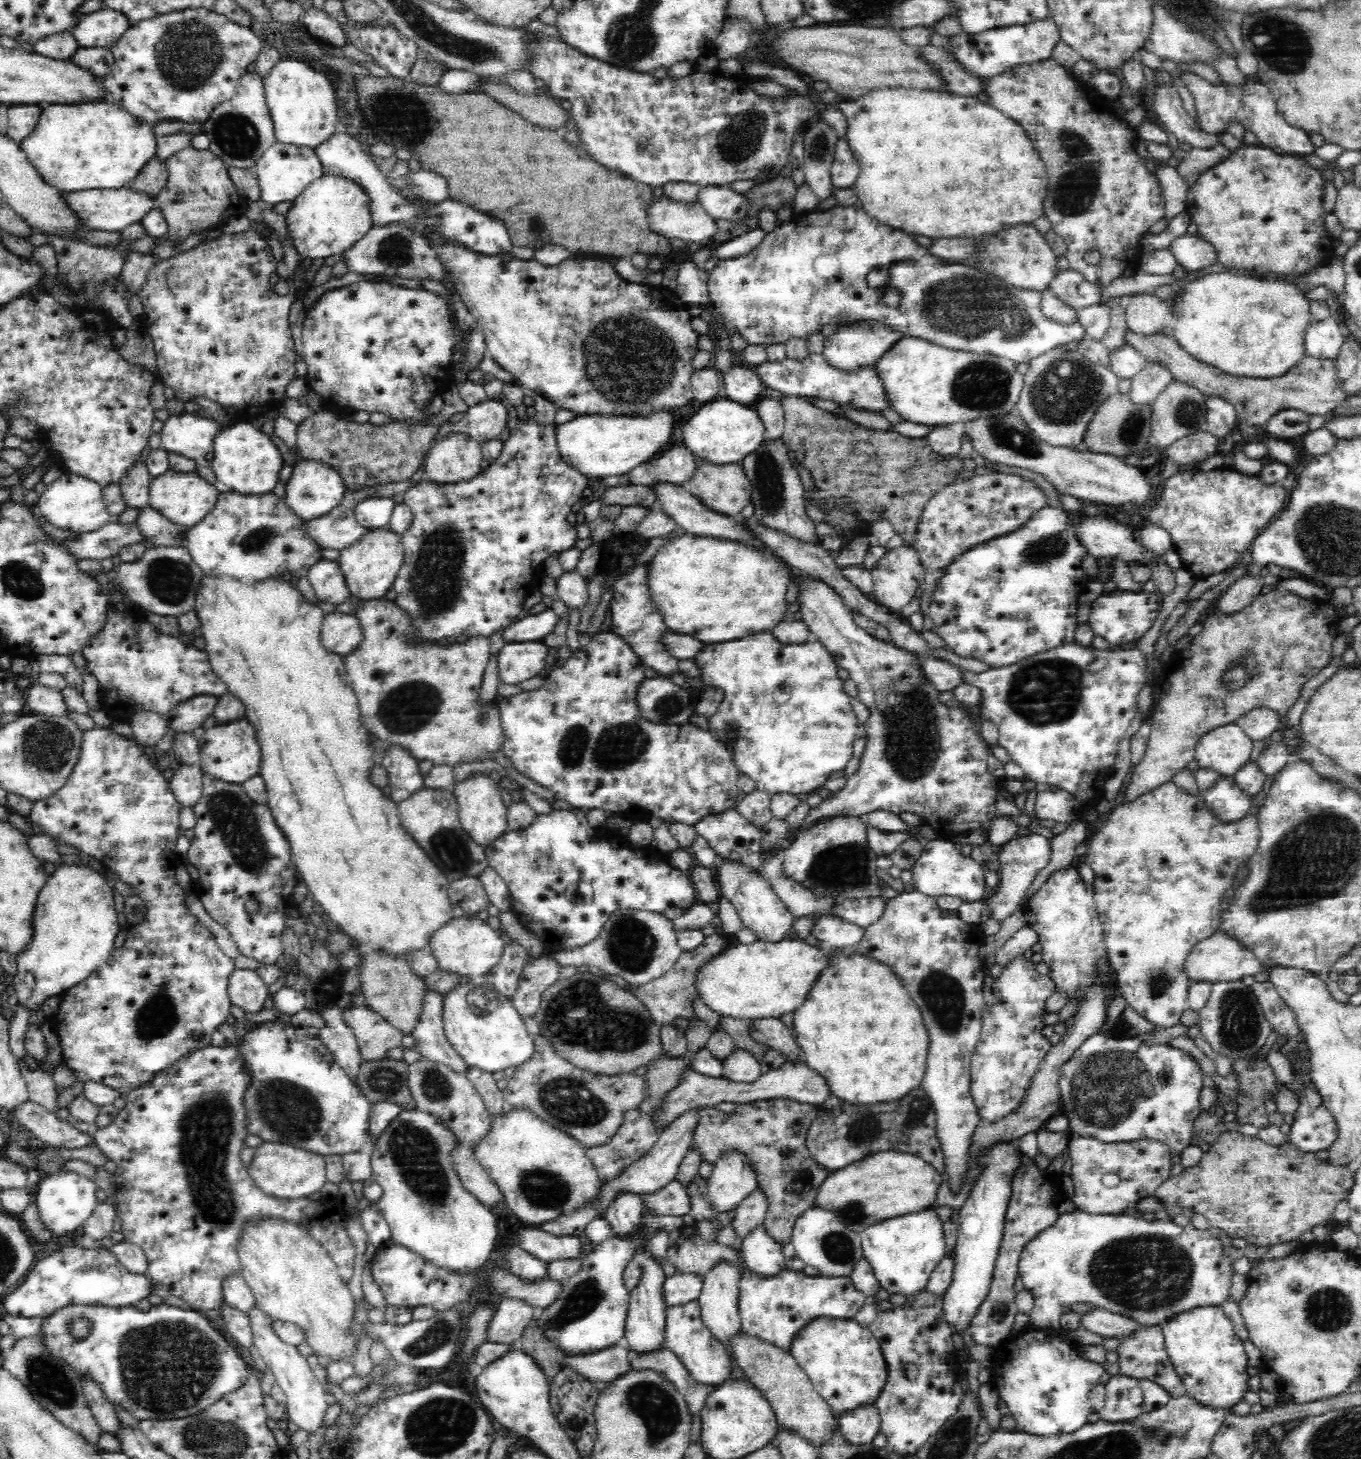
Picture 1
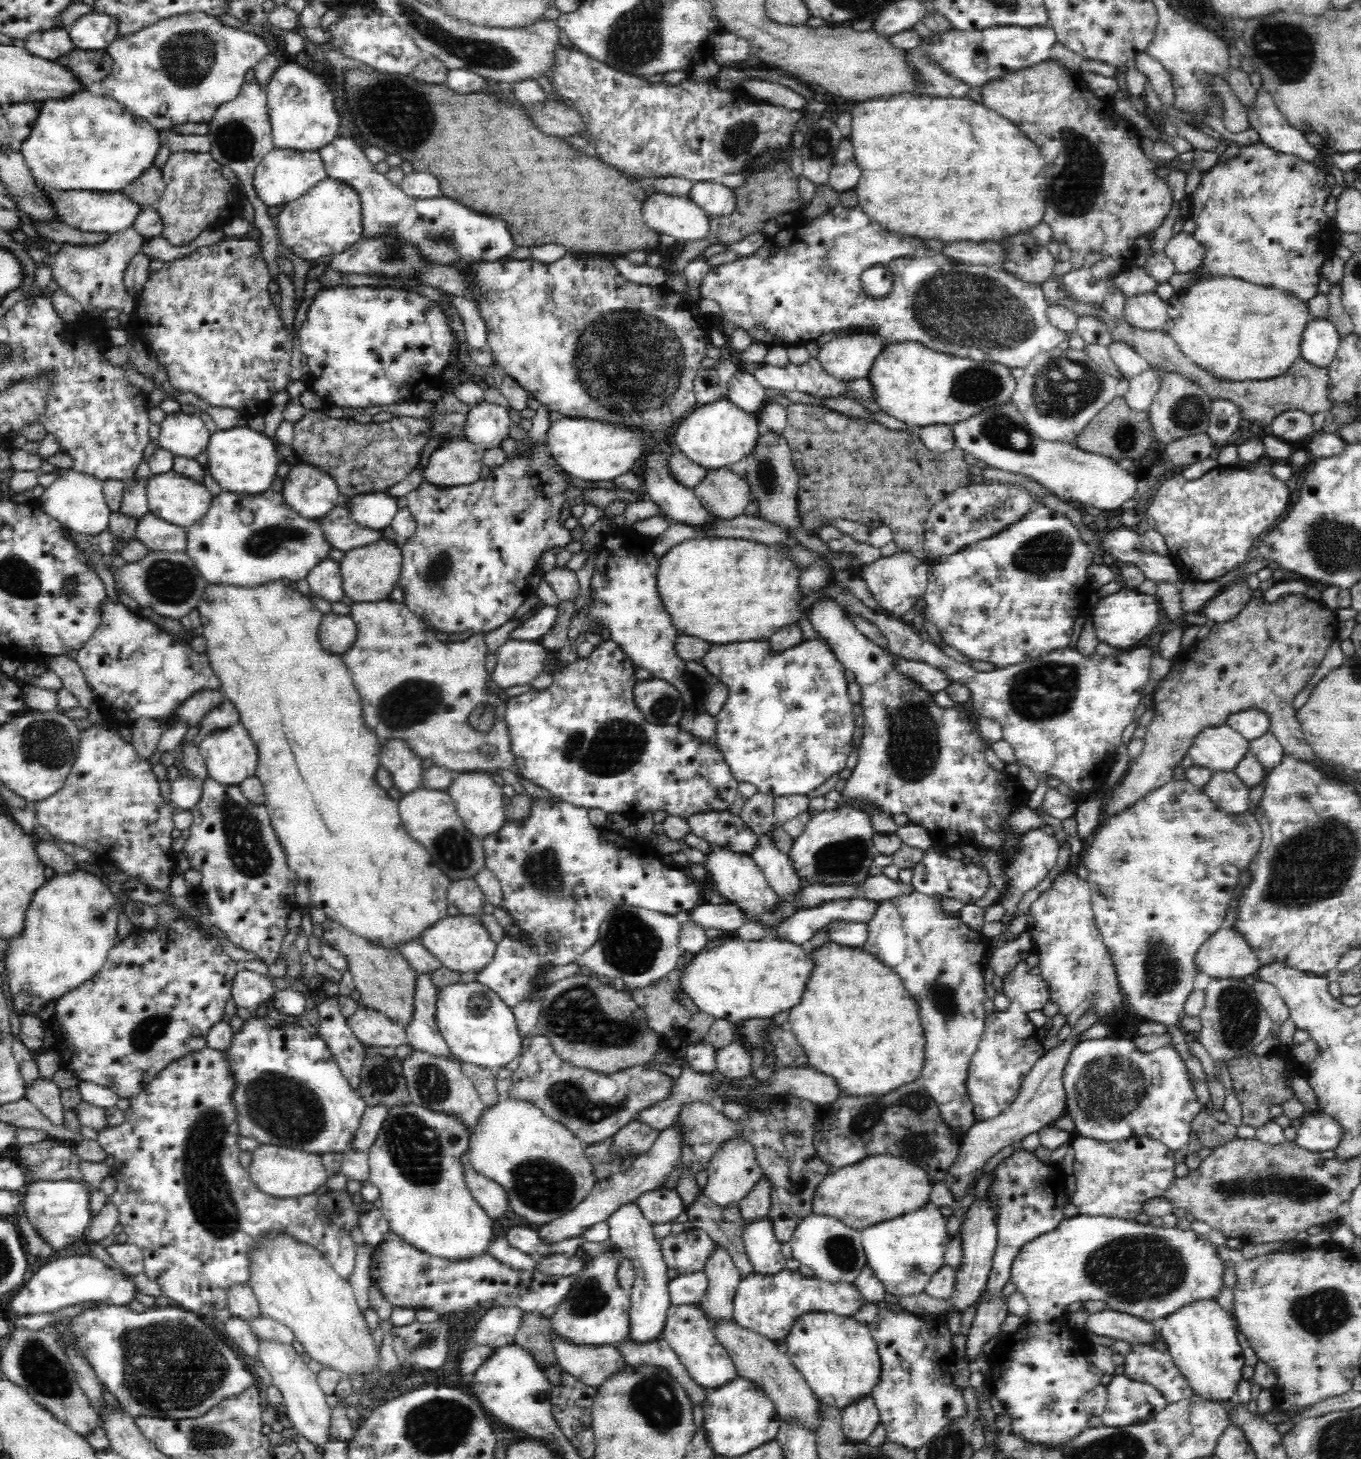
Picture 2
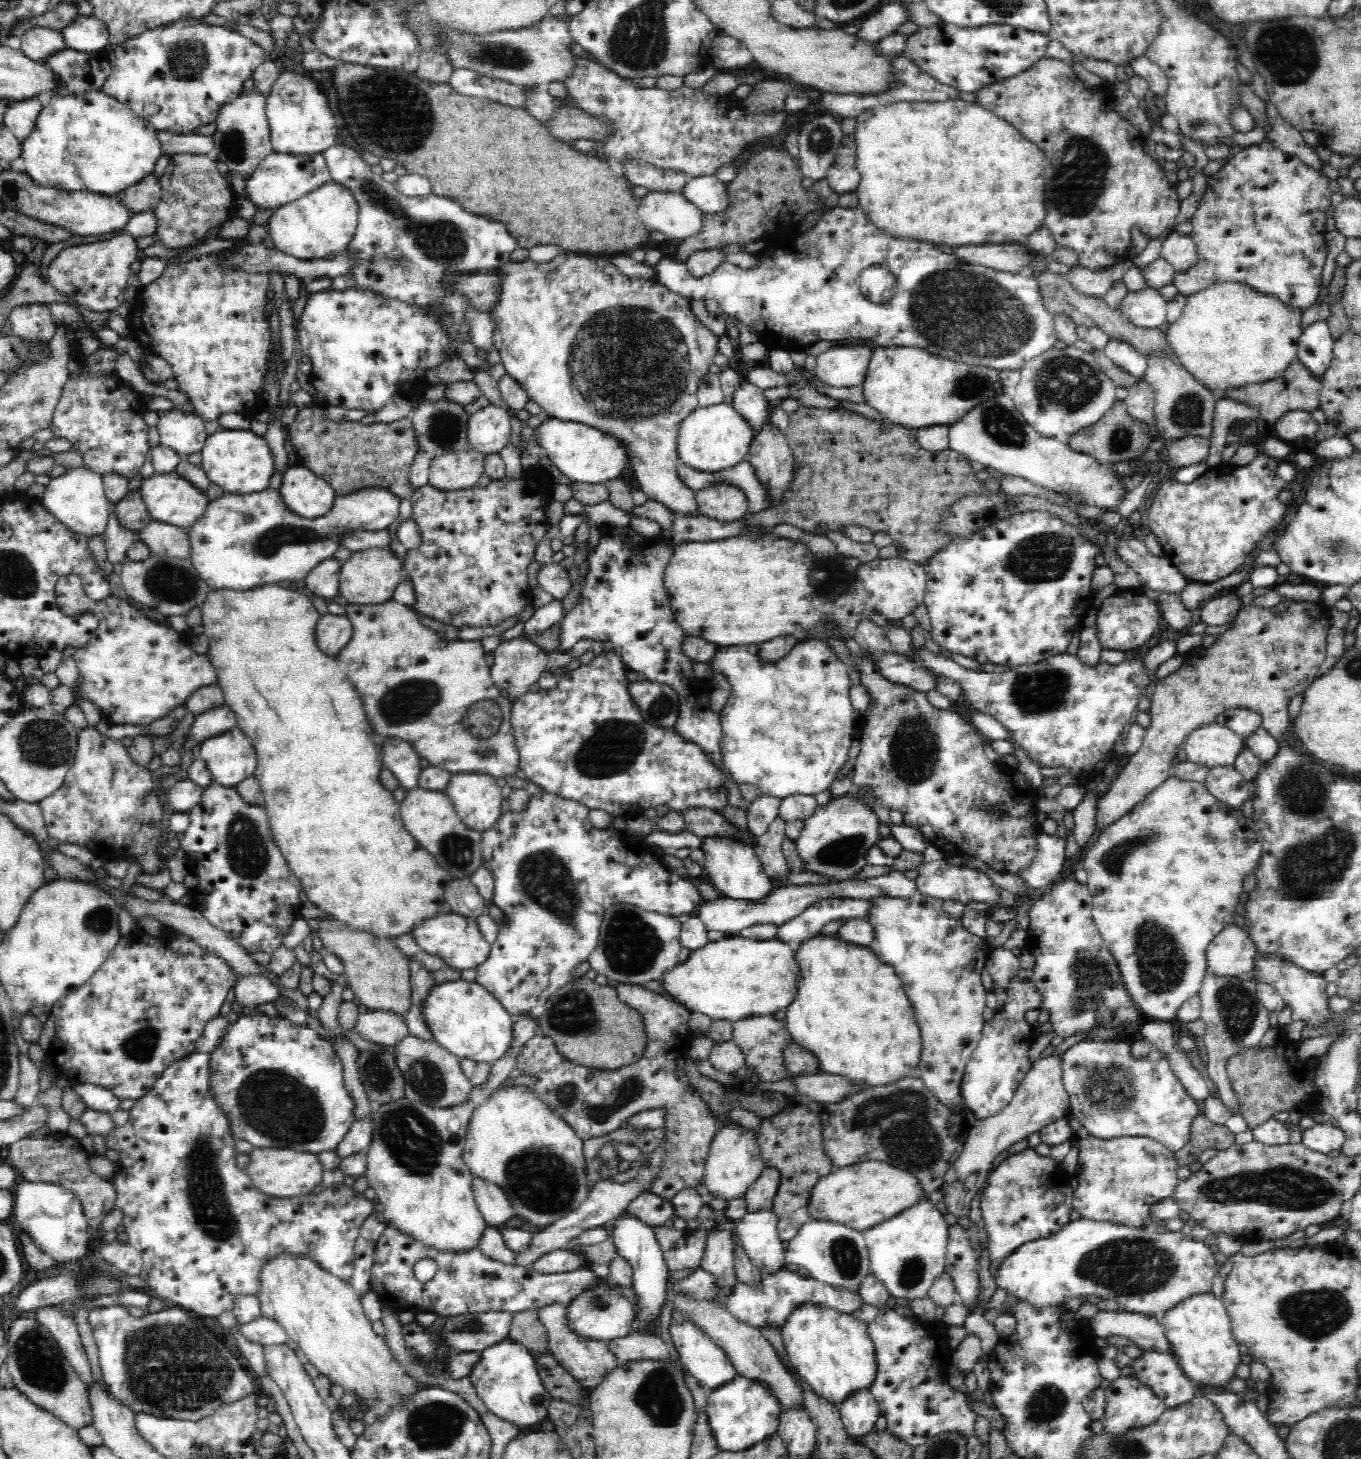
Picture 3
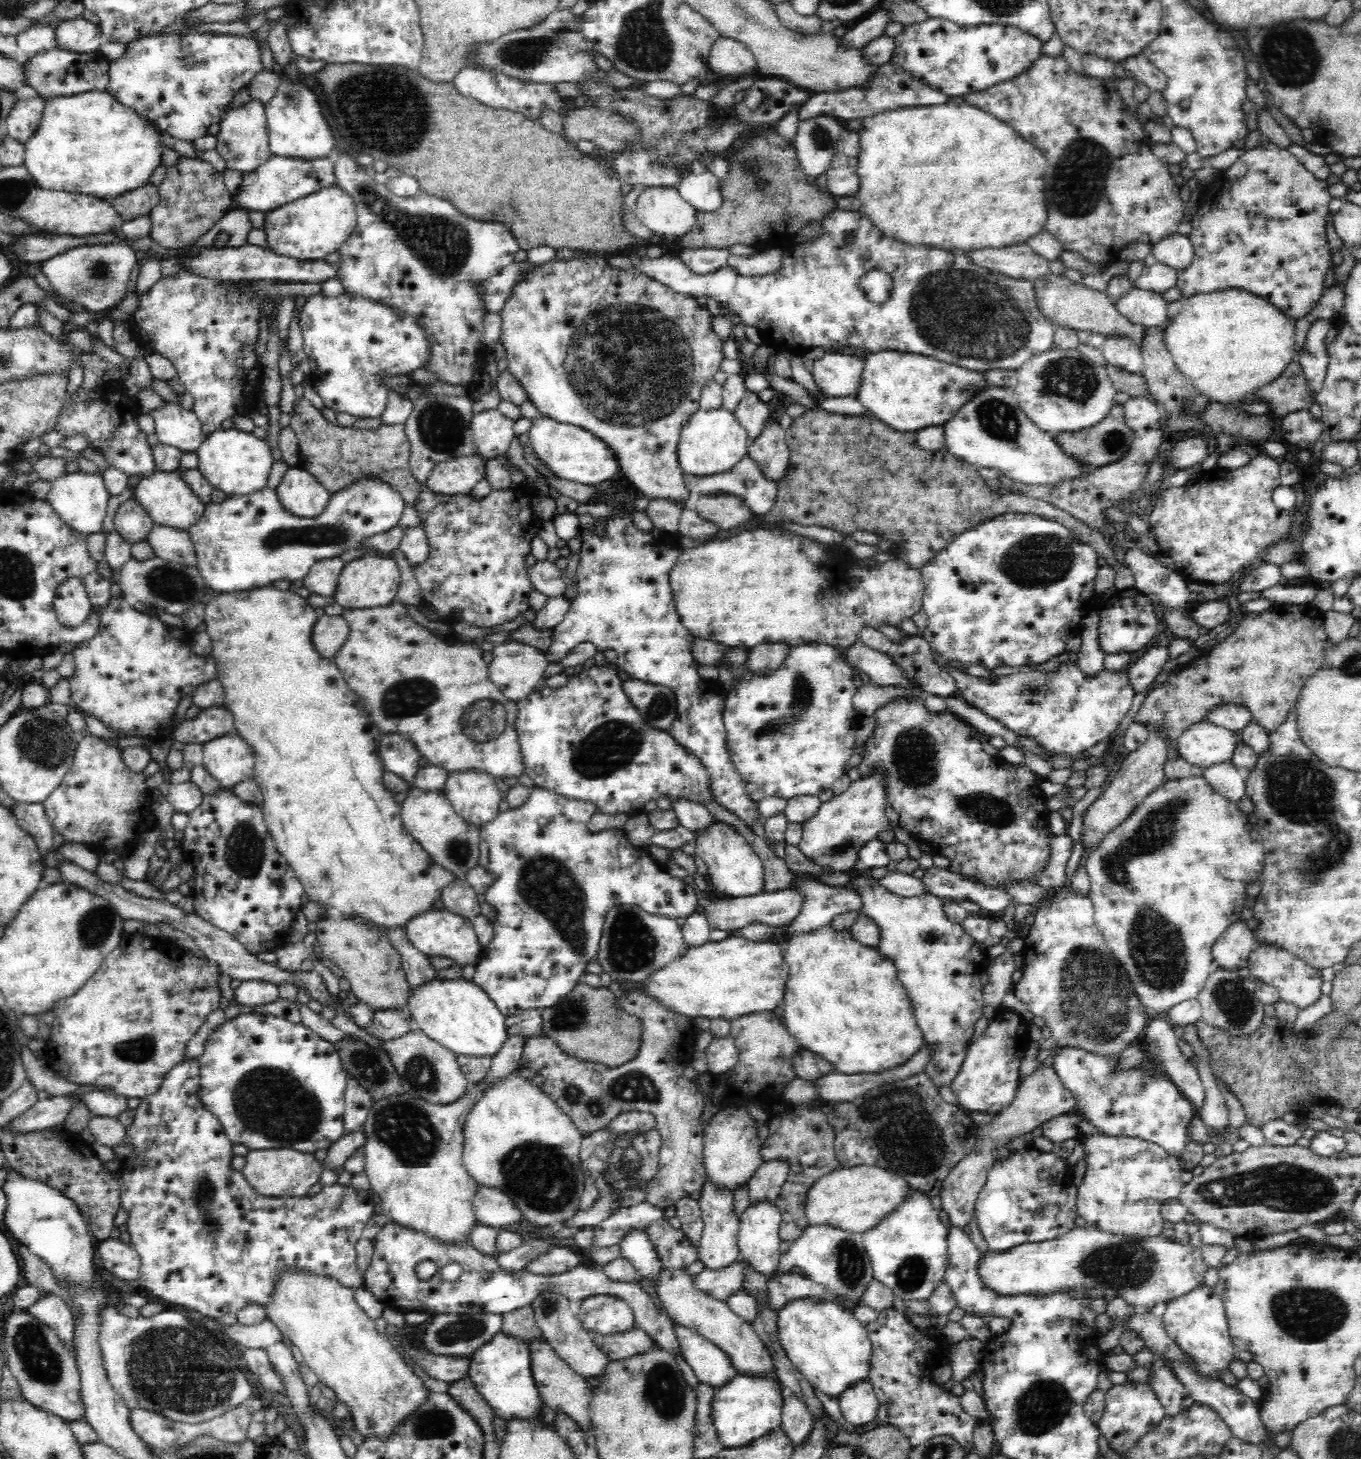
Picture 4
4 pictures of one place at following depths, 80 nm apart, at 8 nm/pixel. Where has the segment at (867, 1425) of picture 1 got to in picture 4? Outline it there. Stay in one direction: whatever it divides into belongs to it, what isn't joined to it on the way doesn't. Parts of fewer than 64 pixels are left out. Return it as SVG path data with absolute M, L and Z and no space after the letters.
M868 1379L847 1388L837 1396L837 1399L846 1422L850 1422L854 1426L872 1422L878 1412L879 1400Z

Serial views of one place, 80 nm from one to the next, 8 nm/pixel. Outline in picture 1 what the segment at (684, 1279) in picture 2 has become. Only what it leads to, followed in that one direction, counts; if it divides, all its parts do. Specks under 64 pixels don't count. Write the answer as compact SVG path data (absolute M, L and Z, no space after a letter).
M676 1273L671 1278L666 1278L663 1284L666 1305L679 1306L692 1301L699 1301L702 1292L704 1277Z

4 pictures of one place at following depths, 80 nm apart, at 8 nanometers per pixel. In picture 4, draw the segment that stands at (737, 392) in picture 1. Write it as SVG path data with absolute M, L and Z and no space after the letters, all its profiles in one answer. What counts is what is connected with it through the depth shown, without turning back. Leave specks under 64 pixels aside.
M746 391L742 402L738 404L735 412L735 420L747 432L749 442L754 442L756 437L762 432L764 423L771 416L769 403L764 403L758 399L757 393Z

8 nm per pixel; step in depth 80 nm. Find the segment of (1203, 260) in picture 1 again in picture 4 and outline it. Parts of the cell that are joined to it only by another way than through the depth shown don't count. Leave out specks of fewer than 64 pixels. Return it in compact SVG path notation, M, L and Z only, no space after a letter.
M1176 233L1151 245L1150 252L1158 263L1168 265L1178 272L1188 268L1193 258L1193 250L1189 235Z

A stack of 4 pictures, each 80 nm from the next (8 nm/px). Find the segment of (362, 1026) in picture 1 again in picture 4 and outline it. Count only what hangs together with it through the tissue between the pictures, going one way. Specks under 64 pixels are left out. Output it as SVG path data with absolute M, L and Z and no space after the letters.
M401 1009L376 1011L369 1025L368 1033L379 1040L394 1040L411 1032L411 1018L404 1016Z

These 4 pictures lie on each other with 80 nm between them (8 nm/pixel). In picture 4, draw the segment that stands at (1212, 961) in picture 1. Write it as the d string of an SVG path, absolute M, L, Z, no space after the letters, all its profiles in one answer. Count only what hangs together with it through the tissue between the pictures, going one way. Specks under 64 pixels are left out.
M1233 922L1213 944L1213 966L1225 971L1237 971L1246 967L1248 954L1258 946L1252 923Z

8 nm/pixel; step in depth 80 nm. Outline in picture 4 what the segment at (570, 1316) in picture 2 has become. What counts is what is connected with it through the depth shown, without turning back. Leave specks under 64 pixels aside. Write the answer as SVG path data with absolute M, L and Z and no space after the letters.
M590 1296L575 1305L581 1326L598 1335L618 1335L636 1327L633 1311L616 1296Z

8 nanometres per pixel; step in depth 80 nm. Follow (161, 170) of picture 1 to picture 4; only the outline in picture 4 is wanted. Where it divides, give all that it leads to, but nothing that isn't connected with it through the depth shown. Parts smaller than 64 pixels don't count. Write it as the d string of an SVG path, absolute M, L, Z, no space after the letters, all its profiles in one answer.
M148 183L108 201L118 213L120 224L148 215L159 202L158 189Z

